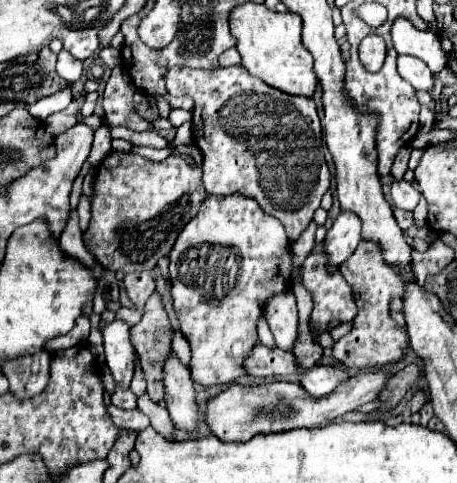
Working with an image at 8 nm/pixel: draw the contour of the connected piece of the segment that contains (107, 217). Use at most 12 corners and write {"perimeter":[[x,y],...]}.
{"perimeter":[[111,152],[83,236],[111,272],[157,266],[207,192],[201,166]]}

